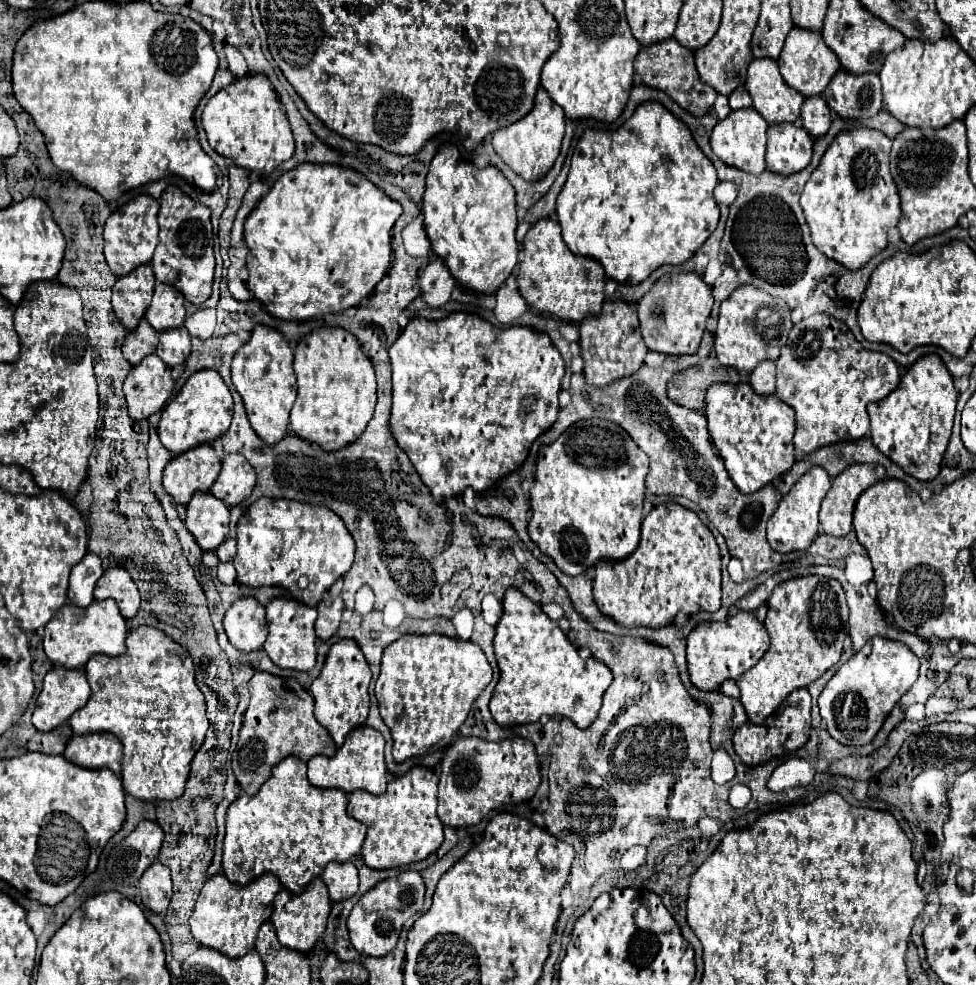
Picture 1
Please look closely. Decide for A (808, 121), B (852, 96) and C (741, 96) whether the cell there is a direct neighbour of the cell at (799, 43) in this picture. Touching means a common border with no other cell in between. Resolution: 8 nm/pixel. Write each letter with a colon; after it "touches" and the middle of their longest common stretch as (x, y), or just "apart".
A: touches (813, 95)
B: touches (829, 80)
C: apart

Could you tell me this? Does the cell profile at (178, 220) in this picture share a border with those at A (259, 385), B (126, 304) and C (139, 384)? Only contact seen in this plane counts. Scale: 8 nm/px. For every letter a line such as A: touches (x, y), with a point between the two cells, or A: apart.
A: apart
B: touches (153, 272)
C: apart

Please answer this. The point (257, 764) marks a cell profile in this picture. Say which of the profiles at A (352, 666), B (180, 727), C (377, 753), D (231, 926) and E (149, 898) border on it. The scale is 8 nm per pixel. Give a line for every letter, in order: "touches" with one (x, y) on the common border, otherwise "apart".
A: touches (318, 721)
B: apart
C: touches (323, 755)
D: apart
E: apart

